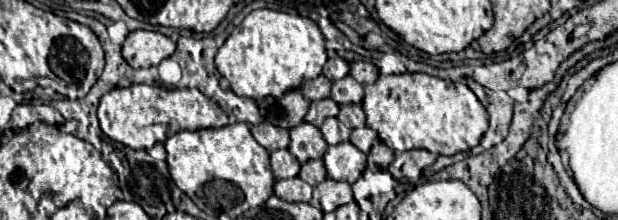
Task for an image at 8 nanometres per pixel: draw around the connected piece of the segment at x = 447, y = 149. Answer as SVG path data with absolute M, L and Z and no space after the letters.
M419 72L379 75L377 83L365 87L363 111L367 125L393 151L427 149L437 155L455 155L475 147L489 125L487 111L467 85Z

